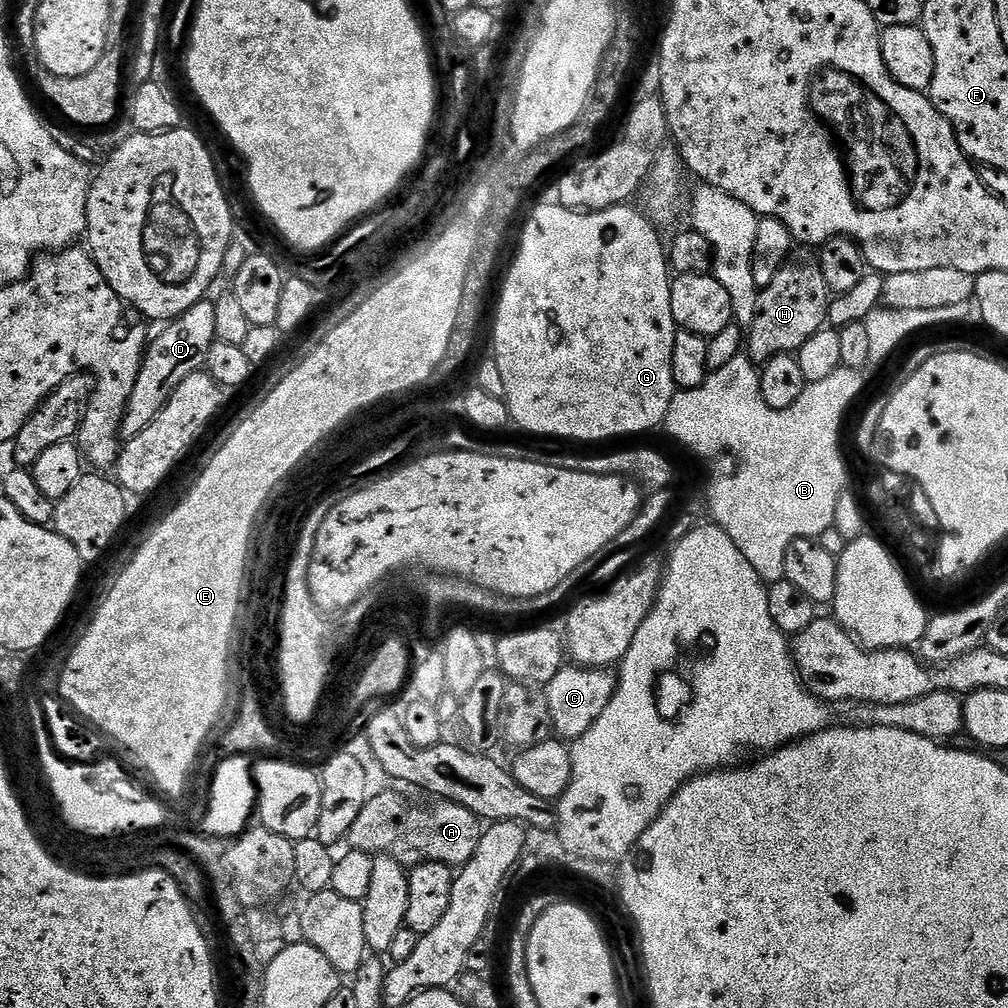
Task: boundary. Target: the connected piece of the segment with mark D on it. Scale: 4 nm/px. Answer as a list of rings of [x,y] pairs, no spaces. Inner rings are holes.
[[[205,298],[194,302],[190,310],[186,310],[175,320],[167,321],[160,333],[155,333],[154,339],[149,343],[143,360],[140,361],[140,373],[138,382],[134,382],[134,394],[130,394],[130,402],[126,406],[126,414],[120,423],[120,439],[127,442],[138,438],[158,414],[170,402],[174,390],[190,378],[190,374],[201,371],[207,362],[207,354],[210,348],[217,341],[214,330],[215,315],[214,303],[211,299]]]

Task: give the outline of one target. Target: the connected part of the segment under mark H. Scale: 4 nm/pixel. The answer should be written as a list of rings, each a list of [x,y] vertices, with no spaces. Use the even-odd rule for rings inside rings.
[[[811,251],[801,252],[804,252],[801,256],[793,255],[784,263],[770,286],[760,289],[756,313],[746,332],[746,355],[757,366],[763,366],[775,356],[799,352],[800,347],[828,323],[828,303],[834,294],[826,286],[819,259],[808,253]]]

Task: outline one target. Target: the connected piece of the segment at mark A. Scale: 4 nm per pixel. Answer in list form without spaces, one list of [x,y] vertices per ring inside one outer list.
[[[380,792],[377,796],[376,793],[369,795],[367,802],[362,806],[362,814],[358,814],[354,826],[350,826],[347,843],[355,851],[371,852],[376,856],[389,856],[405,866],[425,864],[431,860],[449,866],[462,866],[470,862],[470,858],[474,858],[474,850],[478,850],[482,831],[480,817],[466,810],[466,806],[454,803],[453,800],[436,798],[428,803],[432,804],[419,804],[418,801],[411,800],[400,792]]]

